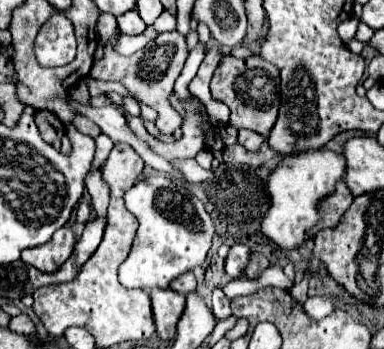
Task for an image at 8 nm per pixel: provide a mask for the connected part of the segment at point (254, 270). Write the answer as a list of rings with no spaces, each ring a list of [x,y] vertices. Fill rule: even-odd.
[[[253,253],[251,263],[249,263],[247,271],[245,271],[245,277],[251,277],[251,279],[259,277],[259,273],[261,273],[267,265],[269,265],[269,261],[267,261],[267,257],[265,257],[265,255],[261,255],[261,253]]]

